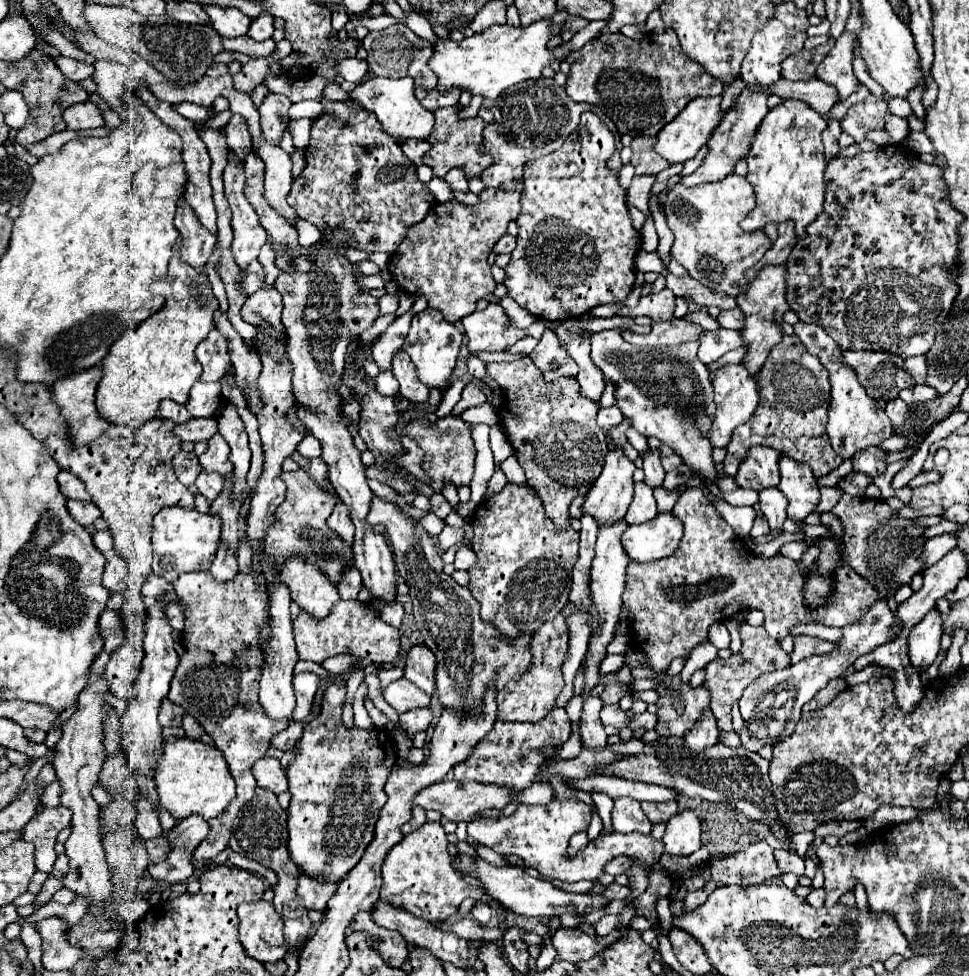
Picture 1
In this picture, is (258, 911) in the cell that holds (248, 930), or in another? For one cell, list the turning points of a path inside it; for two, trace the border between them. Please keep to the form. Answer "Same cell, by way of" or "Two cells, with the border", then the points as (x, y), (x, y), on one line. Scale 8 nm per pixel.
Same cell, by way of (254, 931)

